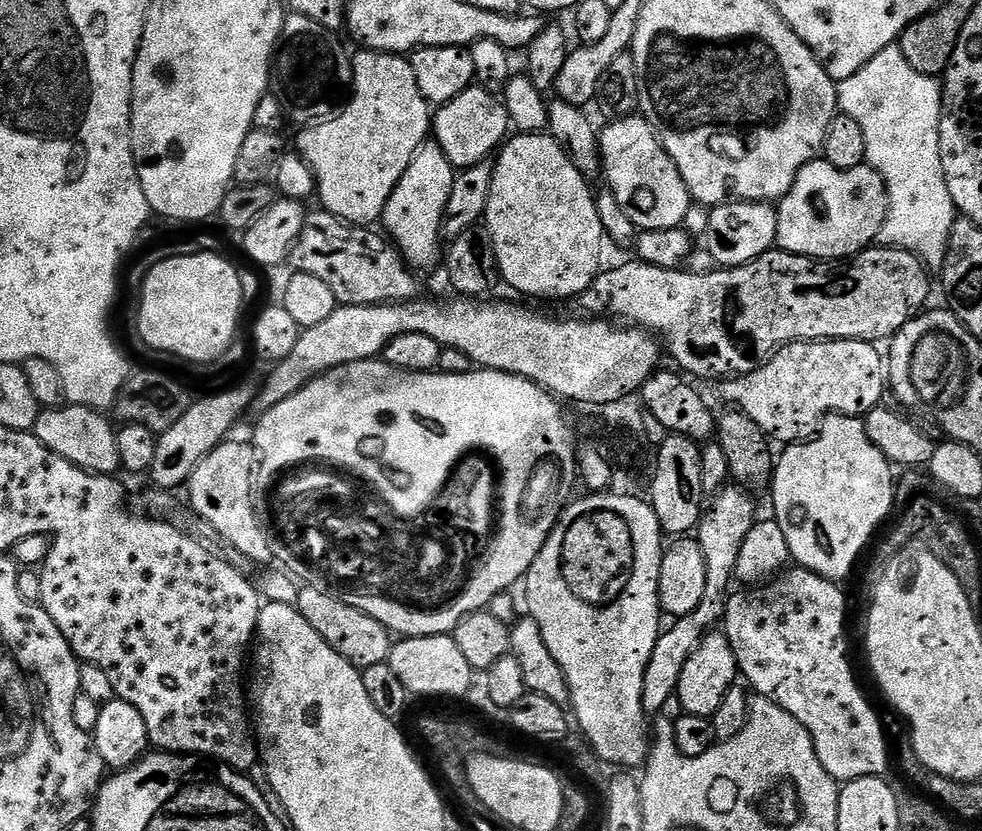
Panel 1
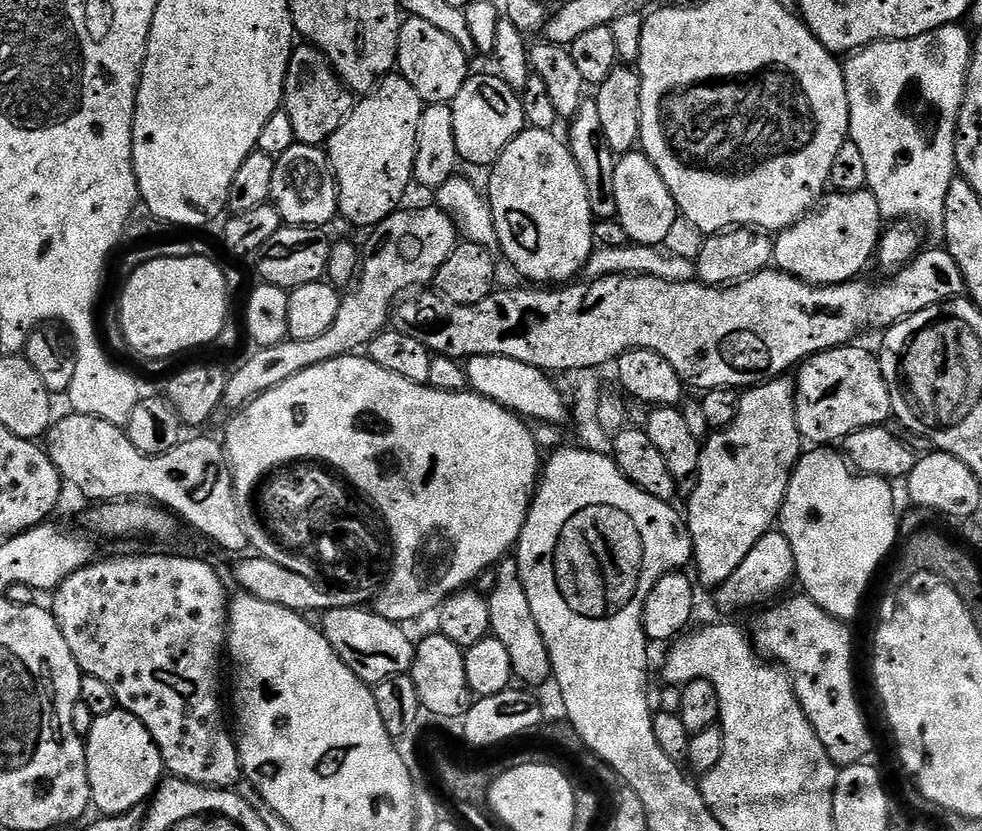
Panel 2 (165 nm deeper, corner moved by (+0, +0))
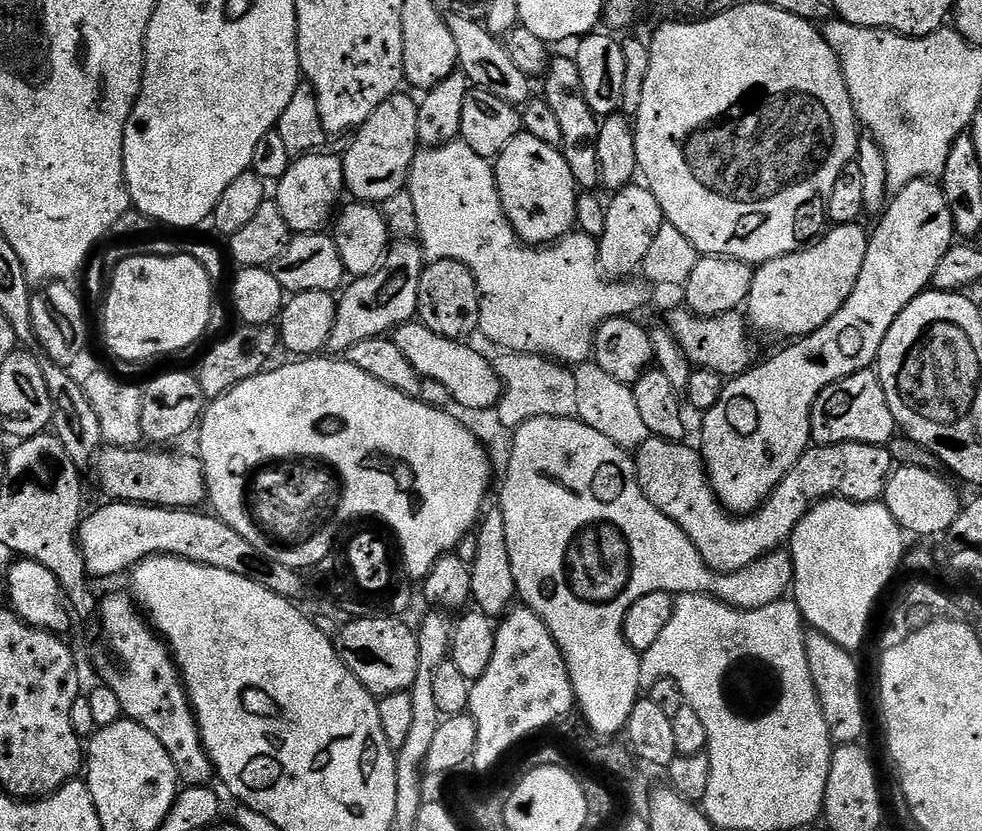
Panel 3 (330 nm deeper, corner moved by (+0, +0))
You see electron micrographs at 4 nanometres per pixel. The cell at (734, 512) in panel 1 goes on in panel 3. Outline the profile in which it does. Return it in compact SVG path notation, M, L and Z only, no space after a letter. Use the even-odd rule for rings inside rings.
M935 179L910 182L910 186L906 186L889 199L884 211L879 213L877 220L880 221L877 222L876 229L871 229L868 237L866 262L862 262L862 274L858 274L858 282L854 282L854 290L850 294L850 298L846 298L842 310L838 310L838 314L834 314L834 318L830 318L830 322L826 322L826 326L814 330L809 336L793 339L789 343L792 344L789 348L774 353L769 360L764 360L761 364L759 361L748 371L742 373L741 376L731 377L724 385L722 398L718 398L718 406L714 406L709 412L703 413L704 425L700 428L698 451L704 457L704 471L708 478L708 485L712 488L712 493L720 501L722 507L733 514L751 514L755 512L768 499L769 494L782 482L782 478L786 478L786 474L790 474L790 470L794 470L796 463L804 457L804 453L808 451L812 444L812 407L818 398L818 394L822 390L826 390L826 386L830 386L850 374L858 374L871 369L875 365L876 357L880 355L882 342L886 338L890 326L894 326L898 314L902 314L902 310L906 310L906 306L910 306L910 302L914 302L914 298L918 298L922 293L929 291L934 278L934 270L938 270L938 262L942 262L942 254L946 254L946 250L952 248L956 236L956 223L950 214L950 202L946 202L944 189Z

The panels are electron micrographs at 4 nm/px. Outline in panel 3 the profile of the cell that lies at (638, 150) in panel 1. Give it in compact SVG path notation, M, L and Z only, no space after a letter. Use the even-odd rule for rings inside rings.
M633 182L621 188L611 199L606 204L606 230L602 230L598 237L600 270L608 278L628 278L631 272L641 271L641 264L666 221L662 206L658 206L658 198L654 198L643 183Z

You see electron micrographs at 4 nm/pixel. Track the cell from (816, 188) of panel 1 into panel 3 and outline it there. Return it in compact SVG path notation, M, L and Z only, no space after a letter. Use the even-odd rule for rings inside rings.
M859 223L829 227L819 239L800 251L759 265L752 273L752 285L746 305L746 319L749 325L757 333L760 331L768 336L788 336L787 338L809 336L814 330L826 326L826 322L830 322L830 318L834 318L834 314L842 310L846 298L850 298L854 290L854 282L858 282L858 274L862 274L869 233L863 232L860 227Z

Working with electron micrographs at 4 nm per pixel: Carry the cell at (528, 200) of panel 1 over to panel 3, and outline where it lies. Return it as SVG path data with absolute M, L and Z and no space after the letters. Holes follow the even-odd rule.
M521 131L502 150L500 156L495 157L496 189L500 195L500 201L504 207L504 213L508 216L510 226L516 231L516 237L529 246L543 246L555 244L557 240L567 236L573 231L576 222L576 197L578 185L574 174L570 174L570 166L566 166L566 158L560 153L559 148L546 146L539 138L534 138L526 131Z

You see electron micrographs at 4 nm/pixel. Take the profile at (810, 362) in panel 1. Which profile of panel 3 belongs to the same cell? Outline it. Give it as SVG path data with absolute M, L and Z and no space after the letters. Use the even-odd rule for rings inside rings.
M865 370L858 374L850 374L846 378L842 378L838 382L834 382L830 386L826 386L826 390L822 390L818 394L818 398L814 402L812 407L812 444L816 446L823 446L825 444L883 444L889 443L888 439L892 435L897 435L898 425L894 414L890 414L890 402L886 402L886 390L882 390L882 382L880 381L879 375L875 371Z

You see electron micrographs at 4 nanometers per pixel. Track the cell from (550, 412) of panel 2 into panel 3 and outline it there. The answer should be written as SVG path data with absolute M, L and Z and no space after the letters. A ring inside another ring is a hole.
M409 322L395 329L394 339L398 350L406 354L410 366L418 370L421 378L442 382L446 390L450 390L452 404L461 404L472 412L484 412L487 408L495 409L503 394L503 382L493 368L493 361L476 348L471 348L471 343L442 338L442 334L434 334L422 323Z

